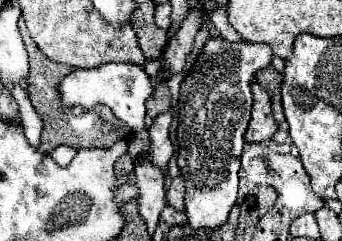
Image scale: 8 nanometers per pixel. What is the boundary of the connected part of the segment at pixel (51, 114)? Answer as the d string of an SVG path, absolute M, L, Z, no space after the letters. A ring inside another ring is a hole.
M20 18L20 22L18 22L18 26L20 26L20 34L22 34L22 38L24 38L24 44L26 44L26 50L28 50L28 56L30 56L30 76L28 76L28 96L30 96L30 102L32 102L32 106L38 110L38 114L40 114L40 118L42 118L42 122L44 122L44 128L42 128L42 140L40 140L40 152L52 152L56 146L60 146L60 144L66 144L66 146L72 146L72 148L110 148L116 140L124 140L126 136L130 136L130 128L114 116L112 110L110 108L106 108L106 106L96 106L96 108L90 108L90 110L86 110L86 108L68 108L68 106L62 106L62 100L60 100L60 94L58 94L58 90L52 86L52 82L60 82L66 74L70 74L74 68L70 68L70 66L66 66L66 64L58 64L58 62L54 62L54 60L50 60L50 58L46 58L42 52L40 52L40 48L32 42L32 38L30 38L30 34L28 34L28 30L26 30L26 24L22 22L22 18Z

